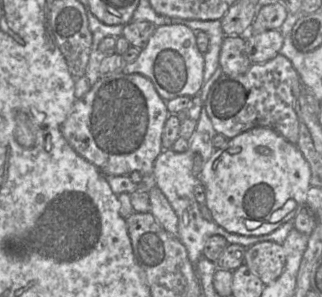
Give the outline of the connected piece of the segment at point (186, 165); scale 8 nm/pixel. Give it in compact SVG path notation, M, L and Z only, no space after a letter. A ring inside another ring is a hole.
M219 66L210 79L203 84L201 91L198 94L202 100L202 110L200 117L197 120L196 130L194 131L190 140L190 147L187 151L184 153L177 153L172 149L163 150L155 160L152 176L145 177L140 183L133 183L128 175L107 177L111 190L115 195L120 195L122 193L131 194L137 191L144 191L148 193L153 186L156 186L160 189L178 217L177 237L185 246L188 253L188 258L194 267L197 261L203 256L205 241L213 235L223 236L229 244L239 244L245 248L248 248L251 245L262 241L272 241L282 245L288 234L294 228L294 219L292 219L270 234L262 236L244 236L229 233L214 221L207 221L201 216L199 203L196 201L194 195L194 189L196 185L201 183L199 181L199 175L215 151L213 139L217 135L217 132L215 131L207 114L206 100L211 87L222 74L222 68ZM205 133L209 135L208 142L203 140L203 135Z

